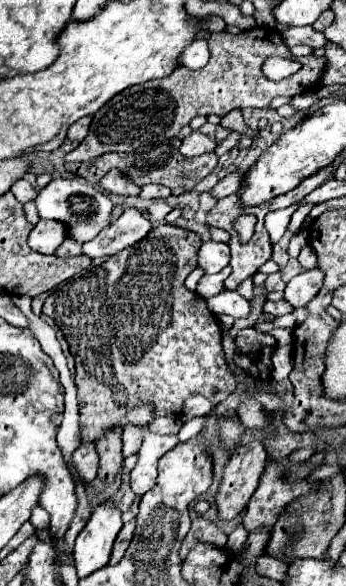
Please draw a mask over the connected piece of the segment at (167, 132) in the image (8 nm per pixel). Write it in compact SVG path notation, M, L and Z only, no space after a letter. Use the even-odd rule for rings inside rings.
M254 27L248 31L240 31L238 35L230 35L226 31L212 33L208 39L210 45L210 61L204 69L192 71L180 65L170 77L158 81L146 81L146 85L134 85L114 101L108 101L98 113L94 113L90 133L86 139L70 153L66 153L66 161L92 161L98 155L110 151L136 151L138 147L158 145L158 141L166 141L176 137L184 125L188 125L198 115L220 115L224 117L234 107L256 107L266 109L270 101L278 95L294 97L298 93L310 93L322 87L322 77L328 67L328 59L308 55L294 57L290 49L284 45L282 35L276 29ZM280 55L286 59L294 59L302 63L302 69L282 81L270 81L262 75L260 65L266 57Z

